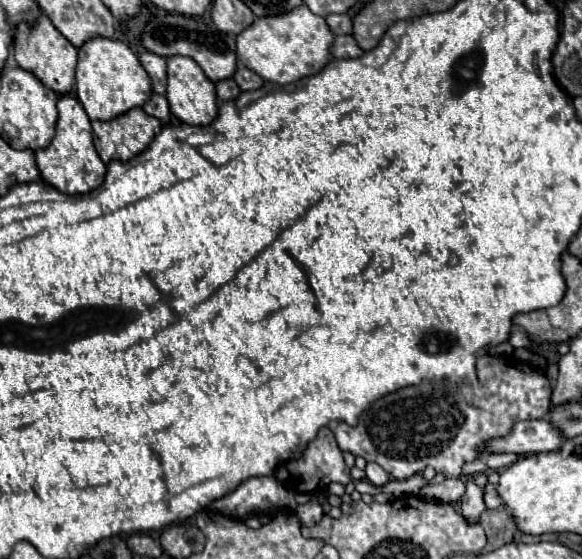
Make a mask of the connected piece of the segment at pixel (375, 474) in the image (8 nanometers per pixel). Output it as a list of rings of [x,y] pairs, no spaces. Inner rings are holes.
[[[367,463],[365,473],[367,473],[367,479],[373,485],[377,485],[377,487],[381,487],[381,485],[385,485],[389,481],[389,473],[381,465],[377,465],[377,463]]]

